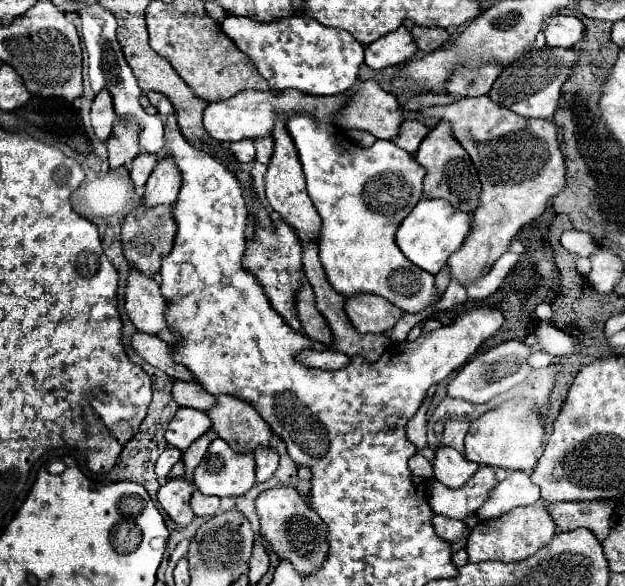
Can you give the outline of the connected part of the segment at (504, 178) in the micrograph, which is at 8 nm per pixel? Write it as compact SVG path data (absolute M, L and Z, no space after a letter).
M488 96L460 98L448 106L426 108L420 114L450 124L452 136L468 152L484 180L470 236L448 258L452 278L466 284L490 270L508 250L518 230L538 218L546 210L548 200L564 188L564 158L558 148L556 126L550 120L516 116L512 110L494 104Z

